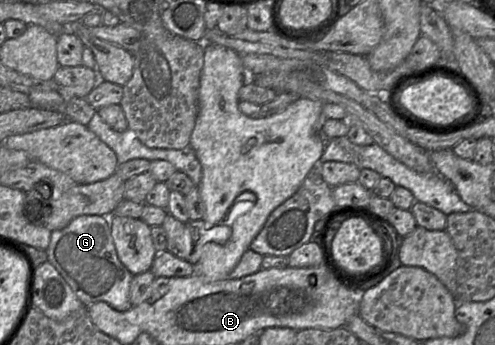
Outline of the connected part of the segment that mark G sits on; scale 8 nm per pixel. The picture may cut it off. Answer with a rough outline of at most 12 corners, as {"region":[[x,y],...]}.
{"region":[[109,216],[75,217],[45,251],[85,306],[133,306]]}

